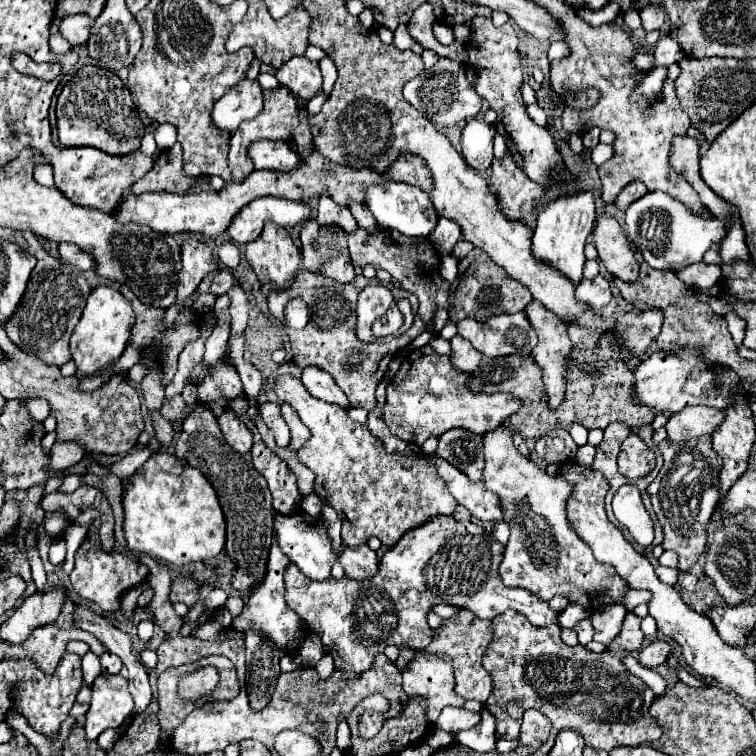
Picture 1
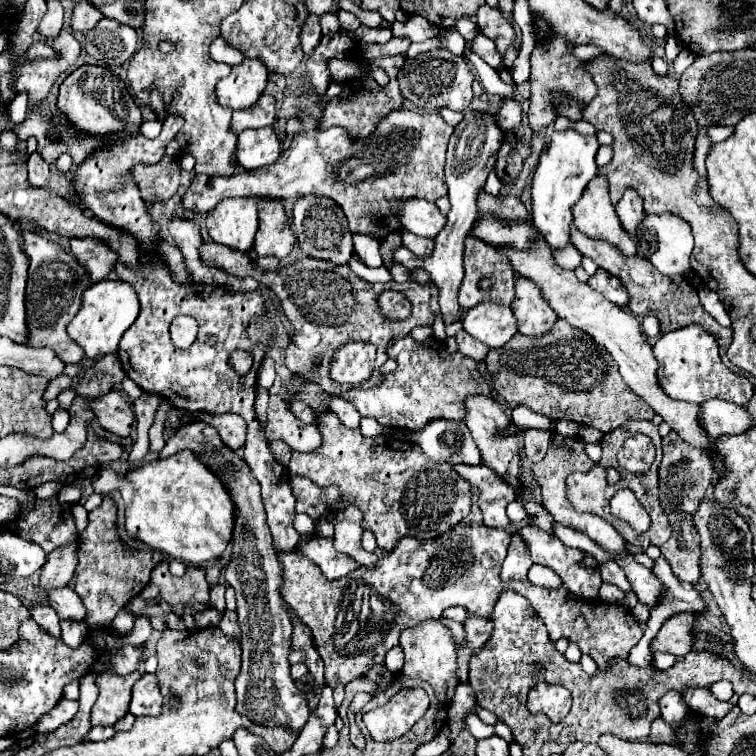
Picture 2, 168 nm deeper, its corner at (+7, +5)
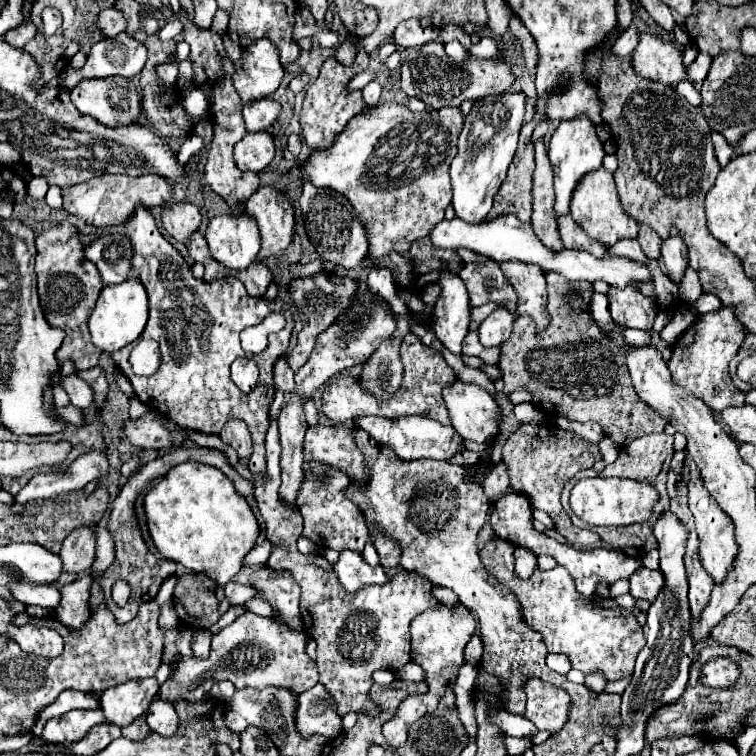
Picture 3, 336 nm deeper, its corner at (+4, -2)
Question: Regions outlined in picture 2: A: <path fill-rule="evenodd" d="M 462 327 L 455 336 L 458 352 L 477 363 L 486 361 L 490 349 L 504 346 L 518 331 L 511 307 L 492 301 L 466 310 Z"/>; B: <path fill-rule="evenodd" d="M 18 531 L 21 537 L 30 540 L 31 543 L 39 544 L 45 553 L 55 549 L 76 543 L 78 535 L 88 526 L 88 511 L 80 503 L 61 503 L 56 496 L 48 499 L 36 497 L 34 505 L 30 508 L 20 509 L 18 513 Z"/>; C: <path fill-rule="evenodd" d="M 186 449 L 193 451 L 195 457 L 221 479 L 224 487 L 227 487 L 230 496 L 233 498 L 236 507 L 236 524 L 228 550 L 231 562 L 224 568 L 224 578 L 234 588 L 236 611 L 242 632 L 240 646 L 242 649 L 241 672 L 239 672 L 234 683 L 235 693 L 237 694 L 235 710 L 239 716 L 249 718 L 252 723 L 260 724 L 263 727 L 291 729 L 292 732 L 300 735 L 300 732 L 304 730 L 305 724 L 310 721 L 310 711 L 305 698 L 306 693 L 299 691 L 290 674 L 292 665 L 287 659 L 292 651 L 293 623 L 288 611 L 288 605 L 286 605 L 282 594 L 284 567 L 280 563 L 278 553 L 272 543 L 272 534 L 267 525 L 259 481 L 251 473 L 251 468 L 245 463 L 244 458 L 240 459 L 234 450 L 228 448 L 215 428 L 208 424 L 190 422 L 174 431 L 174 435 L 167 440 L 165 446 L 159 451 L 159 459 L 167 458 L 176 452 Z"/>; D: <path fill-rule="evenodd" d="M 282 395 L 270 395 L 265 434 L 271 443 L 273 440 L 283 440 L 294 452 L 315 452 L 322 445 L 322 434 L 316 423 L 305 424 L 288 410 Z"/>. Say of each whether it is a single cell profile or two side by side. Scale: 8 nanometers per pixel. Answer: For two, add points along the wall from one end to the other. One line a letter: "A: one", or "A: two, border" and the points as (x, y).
A: two, border (463, 328), (482, 341), (489, 349)
B: two, border (72, 505), (71, 513), (78, 534)
C: one
D: one

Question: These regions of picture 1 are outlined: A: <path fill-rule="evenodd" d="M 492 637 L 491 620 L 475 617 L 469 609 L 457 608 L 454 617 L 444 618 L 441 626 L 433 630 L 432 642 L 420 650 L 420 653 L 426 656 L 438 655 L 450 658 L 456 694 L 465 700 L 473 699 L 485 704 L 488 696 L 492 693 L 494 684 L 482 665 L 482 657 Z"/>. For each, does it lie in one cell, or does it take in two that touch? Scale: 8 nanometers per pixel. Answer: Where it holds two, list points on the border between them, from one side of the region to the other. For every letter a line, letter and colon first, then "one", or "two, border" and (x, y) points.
A: one

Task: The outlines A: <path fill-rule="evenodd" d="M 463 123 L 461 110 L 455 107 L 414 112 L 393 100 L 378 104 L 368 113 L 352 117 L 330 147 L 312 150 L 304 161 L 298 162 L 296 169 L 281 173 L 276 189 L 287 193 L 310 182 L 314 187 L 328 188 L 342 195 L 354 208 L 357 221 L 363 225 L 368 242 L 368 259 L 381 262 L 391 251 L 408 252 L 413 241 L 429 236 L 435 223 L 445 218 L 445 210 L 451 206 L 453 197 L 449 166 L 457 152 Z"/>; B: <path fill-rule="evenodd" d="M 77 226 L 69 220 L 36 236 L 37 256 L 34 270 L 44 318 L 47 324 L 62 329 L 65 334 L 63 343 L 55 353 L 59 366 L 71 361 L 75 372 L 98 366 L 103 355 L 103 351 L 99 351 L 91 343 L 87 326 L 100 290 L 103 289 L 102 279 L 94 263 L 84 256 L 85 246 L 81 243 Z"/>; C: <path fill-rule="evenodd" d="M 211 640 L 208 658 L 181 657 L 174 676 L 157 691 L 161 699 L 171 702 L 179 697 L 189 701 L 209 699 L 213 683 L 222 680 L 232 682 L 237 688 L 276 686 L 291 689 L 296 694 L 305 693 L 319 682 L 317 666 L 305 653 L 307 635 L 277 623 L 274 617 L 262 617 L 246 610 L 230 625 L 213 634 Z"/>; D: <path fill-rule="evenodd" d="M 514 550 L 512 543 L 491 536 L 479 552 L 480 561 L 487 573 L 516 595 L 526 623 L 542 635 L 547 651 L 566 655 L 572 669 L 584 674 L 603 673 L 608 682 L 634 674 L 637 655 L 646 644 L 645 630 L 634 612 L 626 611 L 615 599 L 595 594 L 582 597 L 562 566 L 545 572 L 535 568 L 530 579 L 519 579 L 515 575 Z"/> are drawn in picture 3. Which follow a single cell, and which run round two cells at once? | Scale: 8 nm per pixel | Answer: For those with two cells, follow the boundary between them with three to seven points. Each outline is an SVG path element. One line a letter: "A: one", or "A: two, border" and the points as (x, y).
A: one
B: one
C: one
D: one

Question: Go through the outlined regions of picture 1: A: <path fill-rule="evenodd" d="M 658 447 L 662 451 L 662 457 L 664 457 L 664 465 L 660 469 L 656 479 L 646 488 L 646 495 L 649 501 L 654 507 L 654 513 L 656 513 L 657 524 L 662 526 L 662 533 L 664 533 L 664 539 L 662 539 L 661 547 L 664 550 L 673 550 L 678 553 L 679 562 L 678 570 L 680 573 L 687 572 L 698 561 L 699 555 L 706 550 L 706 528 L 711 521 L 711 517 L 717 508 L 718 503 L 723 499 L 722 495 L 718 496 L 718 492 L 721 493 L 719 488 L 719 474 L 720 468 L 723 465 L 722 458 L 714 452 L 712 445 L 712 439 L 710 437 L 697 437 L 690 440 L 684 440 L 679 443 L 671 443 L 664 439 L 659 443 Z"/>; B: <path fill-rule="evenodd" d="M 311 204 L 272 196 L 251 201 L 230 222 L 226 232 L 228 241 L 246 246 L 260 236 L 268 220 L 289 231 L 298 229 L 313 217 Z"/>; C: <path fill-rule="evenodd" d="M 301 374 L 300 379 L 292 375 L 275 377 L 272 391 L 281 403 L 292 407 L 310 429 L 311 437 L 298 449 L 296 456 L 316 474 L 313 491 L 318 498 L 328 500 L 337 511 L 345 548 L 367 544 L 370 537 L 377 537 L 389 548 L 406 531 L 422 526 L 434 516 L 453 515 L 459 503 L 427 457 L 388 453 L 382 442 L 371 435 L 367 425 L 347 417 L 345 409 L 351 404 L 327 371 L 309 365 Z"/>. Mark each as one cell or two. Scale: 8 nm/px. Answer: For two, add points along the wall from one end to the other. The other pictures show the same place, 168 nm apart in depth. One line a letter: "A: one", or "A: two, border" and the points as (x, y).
A: one
B: one
C: two, border (300, 379), (301, 384), (313, 396), (337, 404), (344, 410)

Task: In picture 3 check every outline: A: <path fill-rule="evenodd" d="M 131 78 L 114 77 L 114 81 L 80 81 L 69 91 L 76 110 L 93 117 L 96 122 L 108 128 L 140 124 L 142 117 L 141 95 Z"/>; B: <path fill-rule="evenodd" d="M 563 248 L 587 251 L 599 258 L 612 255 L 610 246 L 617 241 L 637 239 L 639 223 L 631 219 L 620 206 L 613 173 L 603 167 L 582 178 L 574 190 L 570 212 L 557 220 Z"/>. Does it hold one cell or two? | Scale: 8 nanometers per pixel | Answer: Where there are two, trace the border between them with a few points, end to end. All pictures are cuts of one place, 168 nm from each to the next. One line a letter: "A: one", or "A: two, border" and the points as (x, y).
A: one
B: two, border (570, 214), (571, 218), (590, 236), (609, 246)

